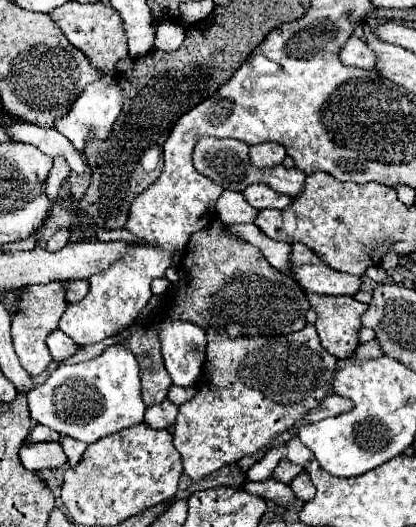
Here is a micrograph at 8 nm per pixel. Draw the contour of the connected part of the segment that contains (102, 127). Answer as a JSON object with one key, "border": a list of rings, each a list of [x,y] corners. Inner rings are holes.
{"border":[[[102,76],[100,80],[88,84],[88,88],[84,88],[80,98],[76,98],[76,104],[64,116],[60,116],[60,120],[56,120],[56,130],[66,138],[70,138],[74,146],[79,149],[80,146],[86,146],[92,132],[96,138],[104,140],[116,116],[120,114],[120,108],[122,108],[122,96],[114,76]]]}

